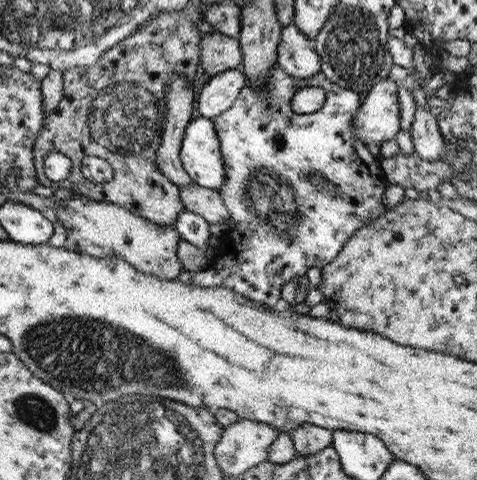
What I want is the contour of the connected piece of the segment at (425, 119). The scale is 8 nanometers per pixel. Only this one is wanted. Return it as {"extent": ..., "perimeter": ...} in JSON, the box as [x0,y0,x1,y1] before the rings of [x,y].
{"extent":[409,108,445,161],"perimeter":[[[415,108],[409,134],[413,151],[424,161],[433,161],[445,151],[445,141],[437,121],[428,110]]]}

